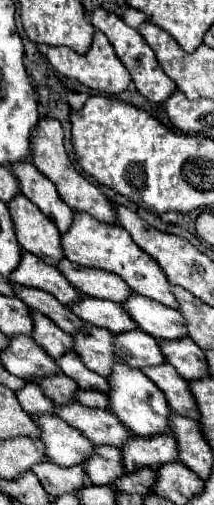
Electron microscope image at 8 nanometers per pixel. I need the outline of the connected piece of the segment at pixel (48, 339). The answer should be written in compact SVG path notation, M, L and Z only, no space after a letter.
M30 311L30 317L32 317L32 323L34 323L34 339L36 339L36 343L52 359L62 357L68 349L72 349L72 337L68 333L64 333L58 325L48 321L48 317L44 317L38 311Z

